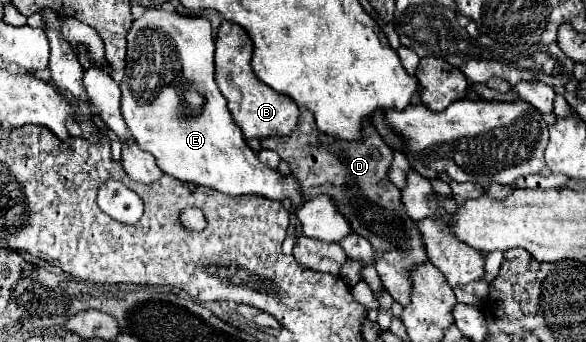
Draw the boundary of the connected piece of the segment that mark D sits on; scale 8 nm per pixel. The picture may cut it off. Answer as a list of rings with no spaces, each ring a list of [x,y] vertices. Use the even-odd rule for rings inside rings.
[[[303,111],[299,125],[291,135],[261,139],[265,149],[273,149],[291,167],[299,179],[305,199],[329,195],[339,211],[351,221],[355,233],[363,235],[375,251],[375,269],[381,275],[387,293],[407,307],[411,303],[411,269],[427,261],[423,237],[417,223],[407,215],[401,203],[401,191],[387,179],[387,169],[393,161],[393,149],[381,139],[375,127],[363,129],[361,141],[339,141],[317,131],[311,111]]]

